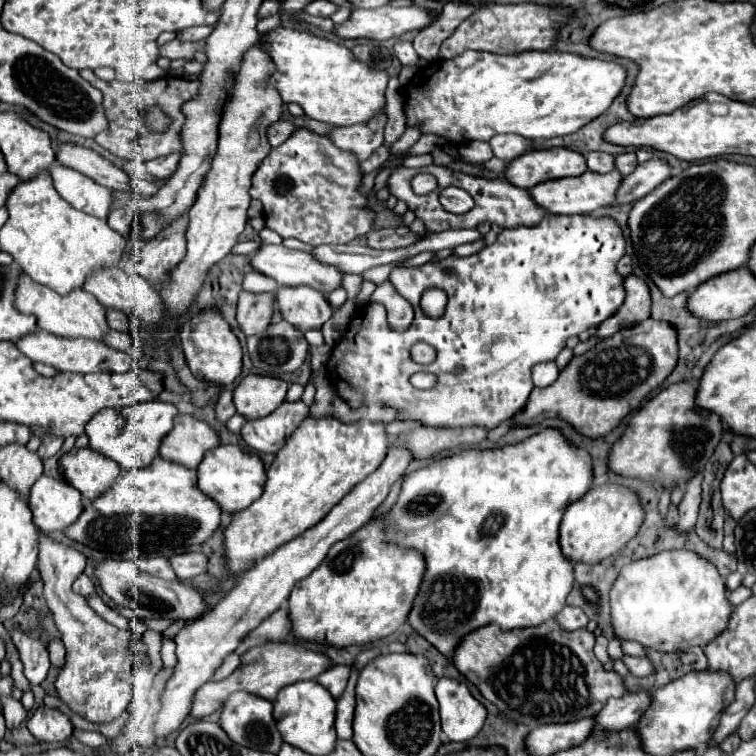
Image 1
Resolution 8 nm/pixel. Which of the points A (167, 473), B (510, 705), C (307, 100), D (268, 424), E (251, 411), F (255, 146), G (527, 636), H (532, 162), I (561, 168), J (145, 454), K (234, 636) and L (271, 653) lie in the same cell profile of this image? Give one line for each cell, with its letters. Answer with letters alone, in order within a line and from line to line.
A
B G
C
D
E
F
H I
J
K
L

